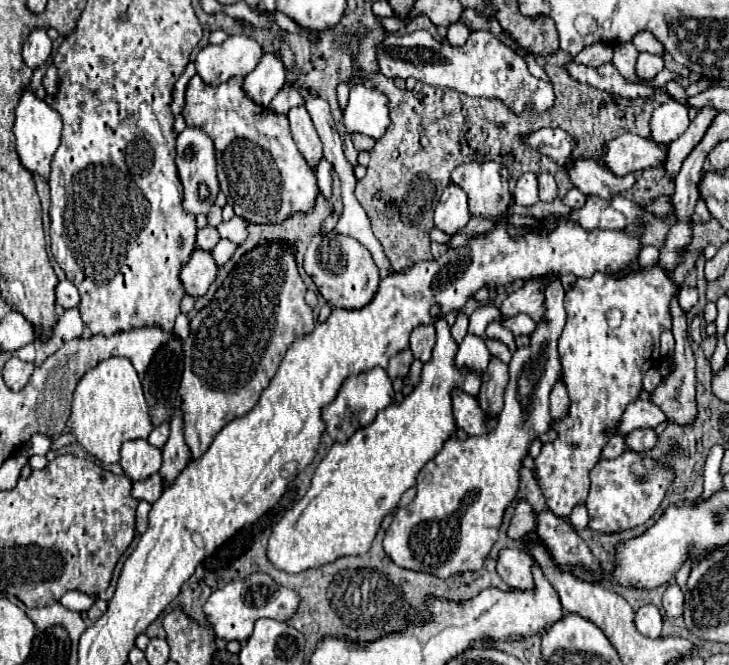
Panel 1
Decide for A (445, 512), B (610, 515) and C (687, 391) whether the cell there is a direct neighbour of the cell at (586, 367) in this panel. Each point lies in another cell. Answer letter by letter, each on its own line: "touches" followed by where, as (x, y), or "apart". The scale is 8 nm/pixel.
A: touches (557, 345)
B: touches (590, 480)
C: touches (671, 313)

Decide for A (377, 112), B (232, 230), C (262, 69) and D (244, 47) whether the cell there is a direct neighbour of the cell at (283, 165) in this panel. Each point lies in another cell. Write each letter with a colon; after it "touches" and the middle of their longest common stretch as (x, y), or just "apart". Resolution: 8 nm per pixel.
A: apart
B: touches (242, 218)
C: touches (249, 97)
D: touches (218, 84)

